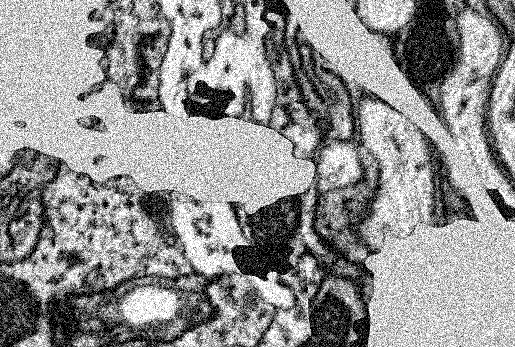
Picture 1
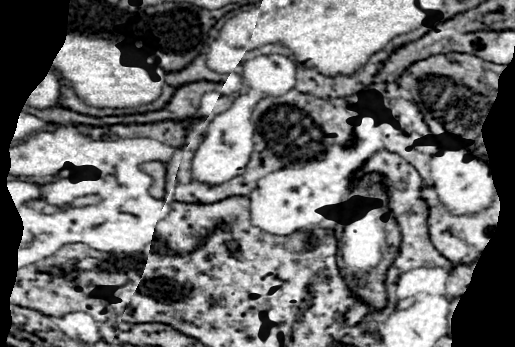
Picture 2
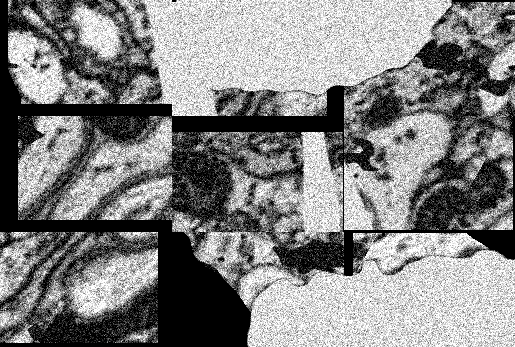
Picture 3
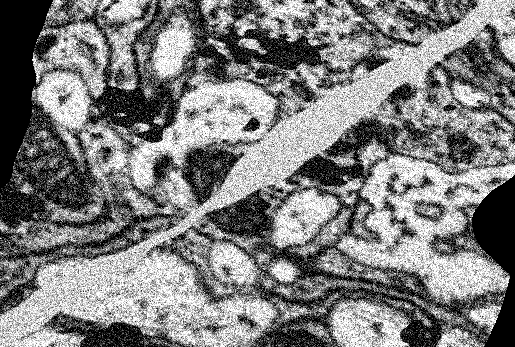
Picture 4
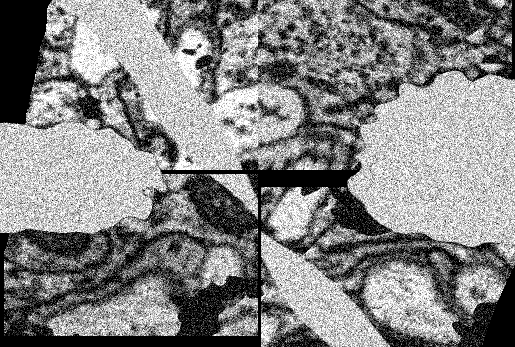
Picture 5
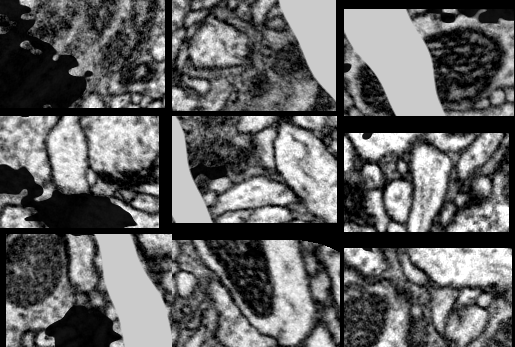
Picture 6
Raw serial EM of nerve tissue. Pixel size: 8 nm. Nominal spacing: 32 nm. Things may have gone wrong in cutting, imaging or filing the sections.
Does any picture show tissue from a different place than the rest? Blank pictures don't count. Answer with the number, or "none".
6

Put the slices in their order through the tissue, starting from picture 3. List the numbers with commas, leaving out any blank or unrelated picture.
3, 1, 5, 4, 2

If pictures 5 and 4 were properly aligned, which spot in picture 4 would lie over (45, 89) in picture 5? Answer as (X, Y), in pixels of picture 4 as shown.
(67, 35)

